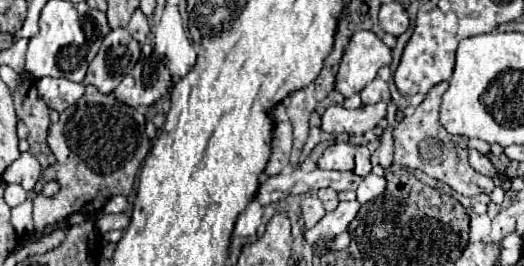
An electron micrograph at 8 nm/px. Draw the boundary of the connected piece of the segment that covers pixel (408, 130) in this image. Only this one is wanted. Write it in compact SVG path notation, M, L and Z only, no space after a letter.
M447 81L437 83L429 93L425 95L423 103L417 107L417 111L409 117L405 117L395 129L393 129L393 141L395 141L395 153L393 161L401 167L411 167L427 173L429 177L449 185L453 191L465 195L465 197L475 197L479 193L491 193L495 189L495 183L491 177L485 177L477 173L469 161L467 161L467 139L461 135L451 135L445 131L445 127L439 123L439 105L441 105L441 95L447 89Z

